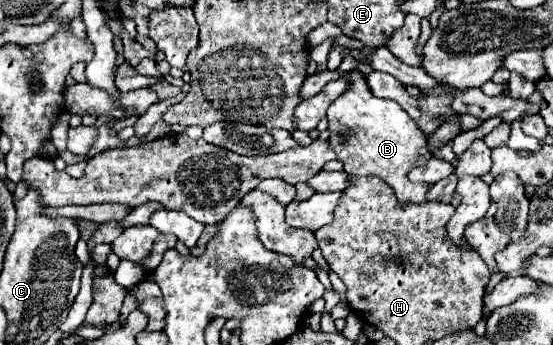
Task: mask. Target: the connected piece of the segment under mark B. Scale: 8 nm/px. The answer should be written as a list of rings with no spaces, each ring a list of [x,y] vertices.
[[[352,70],[348,74],[348,88],[328,106],[328,130],[330,130],[330,144],[338,156],[338,160],[344,164],[344,170],[348,174],[370,174],[382,178],[386,184],[390,184],[398,196],[400,202],[426,202],[426,192],[430,190],[428,184],[410,184],[406,180],[406,172],[418,164],[426,164],[430,160],[430,154],[426,152],[426,136],[420,132],[416,122],[394,102],[376,98],[368,84],[366,76],[360,70]]]

